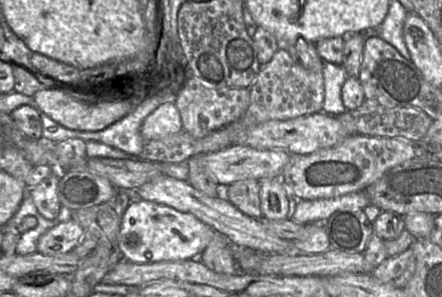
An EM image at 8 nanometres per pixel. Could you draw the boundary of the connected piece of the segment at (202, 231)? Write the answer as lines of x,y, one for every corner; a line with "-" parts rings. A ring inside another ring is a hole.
135,198
125,211
119,232
123,259
133,263
175,262
198,257
215,235
215,230
189,213
167,205

